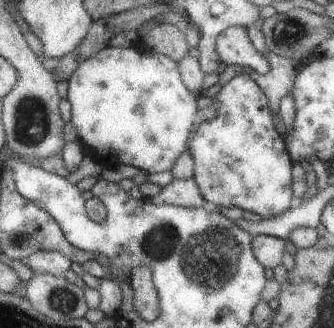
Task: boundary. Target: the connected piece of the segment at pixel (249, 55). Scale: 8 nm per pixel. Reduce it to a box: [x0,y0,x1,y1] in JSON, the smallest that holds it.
[215,25,271,74]

